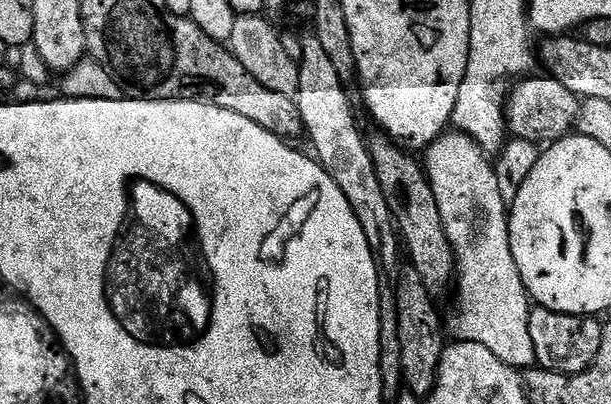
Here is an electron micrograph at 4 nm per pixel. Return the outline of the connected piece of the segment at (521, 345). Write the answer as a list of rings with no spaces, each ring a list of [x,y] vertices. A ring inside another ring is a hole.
[[[453,131],[448,135],[433,142],[429,146],[423,157],[423,165],[427,170],[427,176],[431,183],[431,191],[435,191],[437,202],[439,203],[439,215],[443,215],[443,231],[447,231],[447,239],[451,241],[451,251],[455,255],[455,263],[457,264],[457,272],[455,274],[455,293],[457,289],[457,310],[453,313],[453,318],[448,318],[447,325],[451,330],[452,336],[459,341],[470,341],[471,343],[479,343],[483,347],[487,347],[489,351],[504,365],[511,366],[521,371],[526,368],[532,368],[536,361],[534,344],[531,338],[529,311],[531,308],[531,298],[525,289],[522,276],[519,275],[518,268],[515,264],[515,255],[511,255],[510,231],[509,231],[509,214],[507,212],[507,204],[503,197],[499,195],[498,180],[496,179],[496,171],[494,162],[480,149],[480,147],[471,140],[466,139],[462,134]]]

